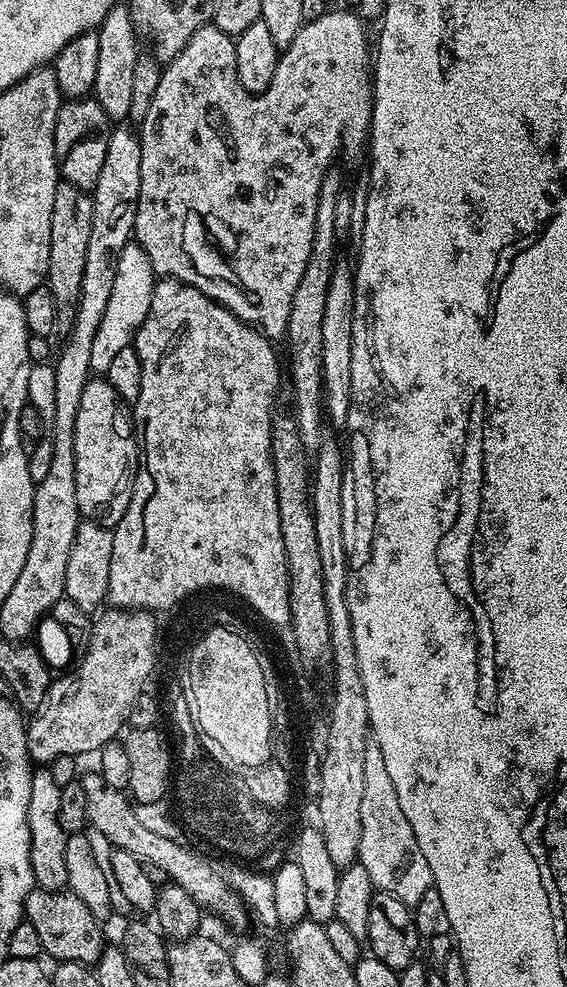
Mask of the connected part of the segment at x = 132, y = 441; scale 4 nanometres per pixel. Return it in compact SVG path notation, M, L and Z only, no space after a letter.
M90 378L82 390L82 402L78 402L78 418L74 418L74 490L78 494L78 510L85 520L93 520L101 524L103 528L113 529L118 522L122 522L122 514L130 506L132 491L136 485L136 469L138 467L138 440L134 435L134 416L129 405L121 400L118 390L110 386L107 378Z

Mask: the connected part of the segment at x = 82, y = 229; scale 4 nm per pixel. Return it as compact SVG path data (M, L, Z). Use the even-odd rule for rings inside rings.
M57 183L54 190L54 214L50 218L50 270L46 287L50 290L50 294L54 294L54 302L60 307L56 323L64 330L72 327L72 319L76 317L75 306L80 301L82 270L86 270L86 246L90 246L90 226L93 218L92 197L85 189L73 184Z

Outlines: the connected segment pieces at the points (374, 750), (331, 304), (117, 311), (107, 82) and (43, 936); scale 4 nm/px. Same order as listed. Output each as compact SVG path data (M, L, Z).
M371 738L366 742L366 759L362 771L362 838L358 863L366 866L376 892L385 892L398 898L398 902L414 906L422 894L426 894L426 890L434 887L430 866L422 850L418 850L418 838L414 838L414 830L410 830L406 814L402 814L394 782L382 758L382 750L378 750L378 742Z
M338 262L330 274L330 290L326 290L326 307L322 314L322 378L324 404L329 425L343 429L350 414L350 361L354 355L354 294L356 277L351 263Z
M129 242L118 254L118 266L114 270L114 287L110 289L110 298L106 311L102 313L102 322L98 322L98 331L94 334L94 343L90 350L90 366L93 373L107 374L110 361L122 350L133 347L146 314L150 314L150 298L158 277L146 250L135 242Z
M118 2L95 31L98 34L98 71L91 95L100 103L102 110L106 110L109 120L127 121L134 87L134 62L138 62L142 54L142 48L136 45L138 33L132 22L131 7L127 3Z
M33 887L31 894L24 903L24 914L34 926L39 940L44 947L43 955L53 956L53 961L66 963L80 963L87 966L96 966L102 954L106 939L101 921L90 914L90 909L82 898L78 898L70 890L51 892L45 888Z

